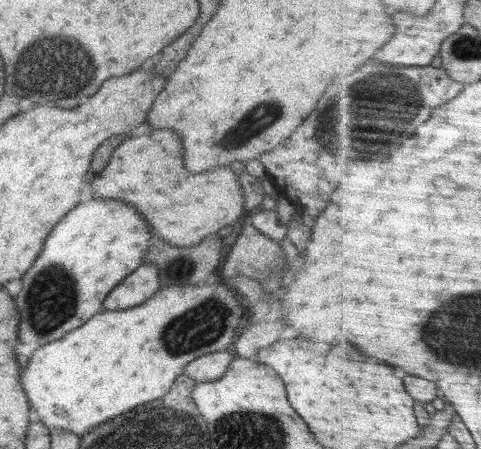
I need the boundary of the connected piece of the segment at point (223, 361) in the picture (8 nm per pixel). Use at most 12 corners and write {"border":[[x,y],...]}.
{"border":[[227,350],[202,355],[186,365],[195,382],[215,381],[233,359]]}

